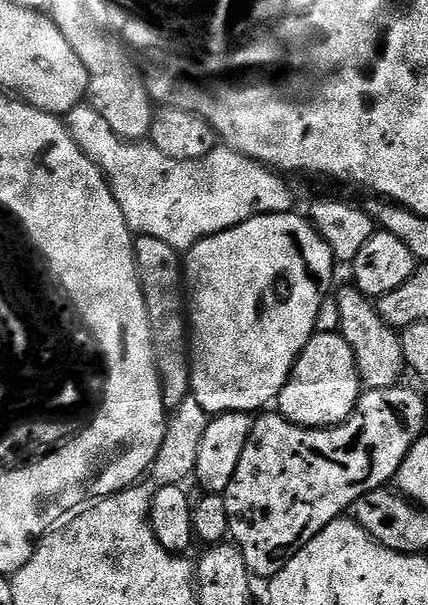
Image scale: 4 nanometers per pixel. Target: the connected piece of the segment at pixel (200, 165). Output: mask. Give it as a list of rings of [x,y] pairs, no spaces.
[[[88,104],[71,108],[71,112],[64,115],[63,121],[71,140],[75,140],[75,144],[79,144],[82,152],[101,170],[101,175],[123,212],[123,220],[127,220],[134,235],[151,236],[163,244],[171,244],[171,248],[179,252],[187,252],[199,240],[235,228],[255,216],[288,214],[294,209],[293,194],[284,177],[257,162],[250,162],[234,150],[214,148],[206,158],[197,162],[176,162],[163,156],[163,152],[159,152],[159,148],[148,141],[126,142],[118,137],[111,132],[107,120],[103,120],[103,116],[99,116],[99,112],[95,112],[95,108]]]

